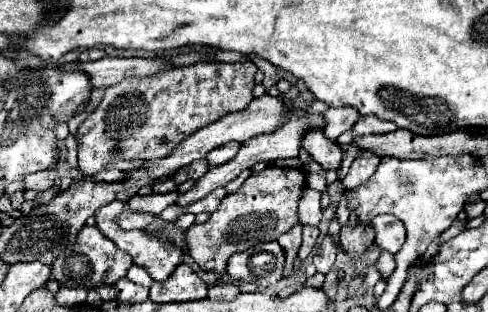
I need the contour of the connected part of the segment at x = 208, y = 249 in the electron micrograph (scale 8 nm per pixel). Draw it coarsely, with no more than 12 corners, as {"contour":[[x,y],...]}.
{"contour":[[267,166],[185,232],[203,272],[297,224],[305,174]]}

